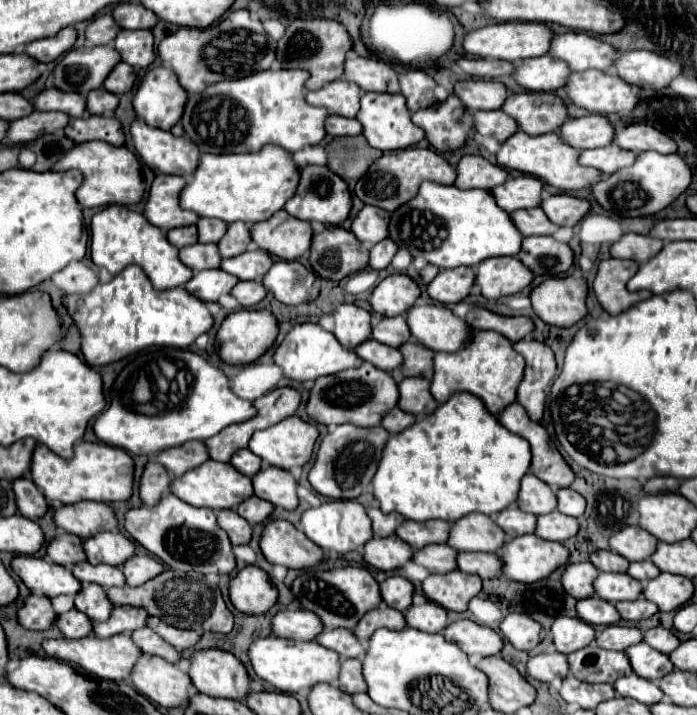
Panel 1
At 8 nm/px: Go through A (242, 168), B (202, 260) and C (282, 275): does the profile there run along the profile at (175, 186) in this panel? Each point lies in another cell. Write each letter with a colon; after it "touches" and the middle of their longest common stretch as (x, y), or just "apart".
A: touches (181, 206)
B: apart
C: apart

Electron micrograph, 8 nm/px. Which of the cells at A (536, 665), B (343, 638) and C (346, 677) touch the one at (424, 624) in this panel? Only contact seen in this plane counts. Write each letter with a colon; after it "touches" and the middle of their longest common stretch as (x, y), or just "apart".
A: apart
B: apart
C: apart

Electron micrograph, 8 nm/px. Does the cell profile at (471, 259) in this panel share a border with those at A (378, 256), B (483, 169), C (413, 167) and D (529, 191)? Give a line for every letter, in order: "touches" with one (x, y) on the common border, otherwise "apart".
A: touches (394, 241)
B: touches (471, 188)
C: touches (419, 188)
D: touches (497, 204)

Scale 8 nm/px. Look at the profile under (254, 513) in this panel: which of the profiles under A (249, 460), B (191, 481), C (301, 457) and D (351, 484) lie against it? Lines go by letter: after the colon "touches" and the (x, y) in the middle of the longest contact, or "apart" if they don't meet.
A: apart
B: touches (243, 501)
C: apart
D: apart

